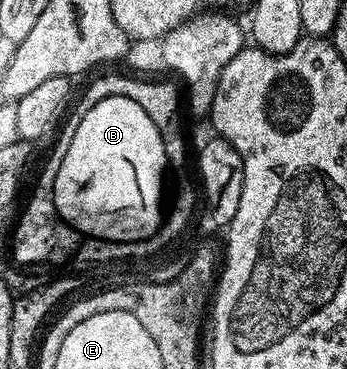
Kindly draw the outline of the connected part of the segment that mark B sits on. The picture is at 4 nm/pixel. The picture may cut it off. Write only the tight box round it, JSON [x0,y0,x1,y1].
[54,95,168,243]

